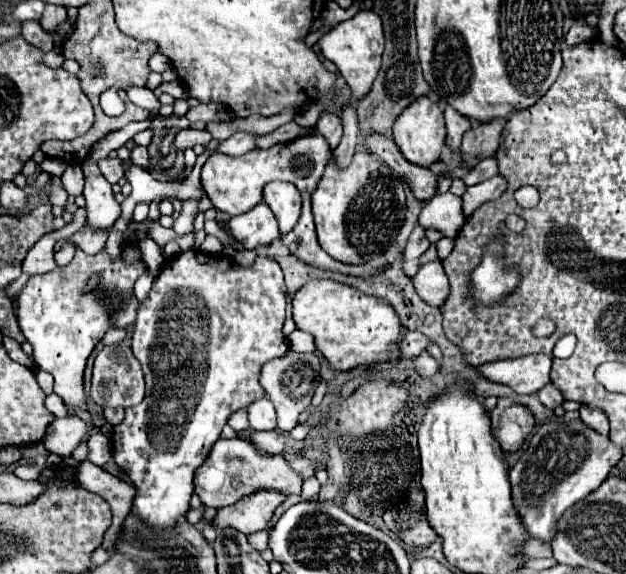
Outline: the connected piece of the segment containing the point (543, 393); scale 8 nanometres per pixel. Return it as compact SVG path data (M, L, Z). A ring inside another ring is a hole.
M554 384L544 386L544 388L538 392L538 396L540 396L540 402L542 402L546 408L550 408L550 410L554 410L554 408L562 406L562 402L564 402L564 398L562 398L560 390L558 390Z

